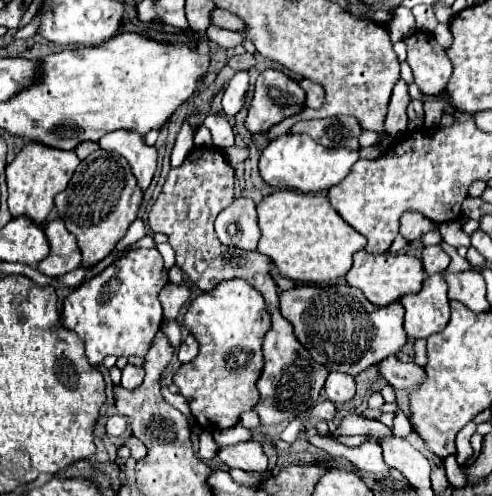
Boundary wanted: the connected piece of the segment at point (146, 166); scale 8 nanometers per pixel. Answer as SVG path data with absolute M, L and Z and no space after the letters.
M117 130L115 134L105 134L99 140L99 146L125 156L127 162L131 164L131 170L139 186L147 190L157 166L155 146L149 146L145 138L141 134L135 134L133 130Z

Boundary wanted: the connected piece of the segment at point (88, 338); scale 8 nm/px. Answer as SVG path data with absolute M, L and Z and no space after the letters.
M157 248L129 250L65 298L61 322L85 342L85 354L93 366L101 364L107 354L145 356L163 322L157 294L167 282L163 278L163 258Z

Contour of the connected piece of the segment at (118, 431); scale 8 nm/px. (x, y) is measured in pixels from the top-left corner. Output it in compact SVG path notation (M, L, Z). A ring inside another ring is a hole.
M111 416L109 420L107 420L107 434L109 436L121 436L123 432L125 432L125 426L127 426L127 420L123 418L123 416Z

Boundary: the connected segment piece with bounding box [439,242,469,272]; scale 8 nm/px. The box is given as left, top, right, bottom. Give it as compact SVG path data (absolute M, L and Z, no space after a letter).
M441 242L439 244L447 254L449 254L449 258L451 258L451 264L449 264L449 268L447 270L451 270L451 272L459 272L459 270L469 270L469 262L465 260L465 258L461 258L459 254L457 254L457 248L453 248L453 246L449 246L447 242Z

